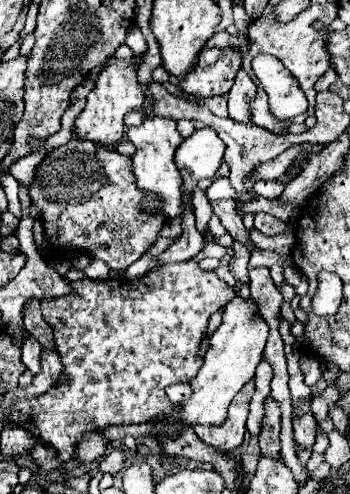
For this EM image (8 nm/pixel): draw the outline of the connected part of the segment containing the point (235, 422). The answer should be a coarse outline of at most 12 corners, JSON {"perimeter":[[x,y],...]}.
{"perimeter":[[250,381],[228,409],[224,425],[196,425],[202,443],[220,453],[240,447],[246,435]]}

